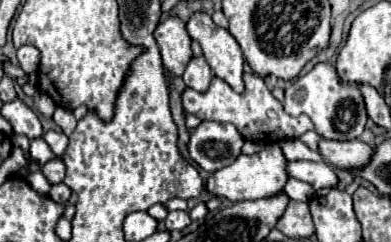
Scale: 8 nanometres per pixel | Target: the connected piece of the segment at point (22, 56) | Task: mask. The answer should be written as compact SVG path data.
M25 44L25 46L17 48L17 60L25 72L37 72L39 62L41 62L41 52L35 46Z

